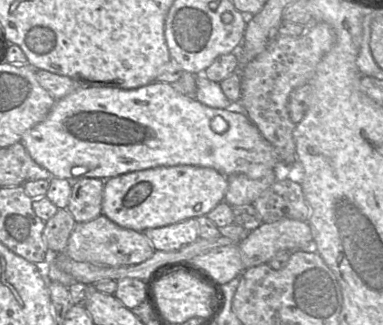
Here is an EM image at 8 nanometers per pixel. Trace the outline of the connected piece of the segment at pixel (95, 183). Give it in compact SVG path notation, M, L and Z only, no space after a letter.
M83 178L73 183L67 209L76 222L88 222L102 214L104 182L100 178Z

